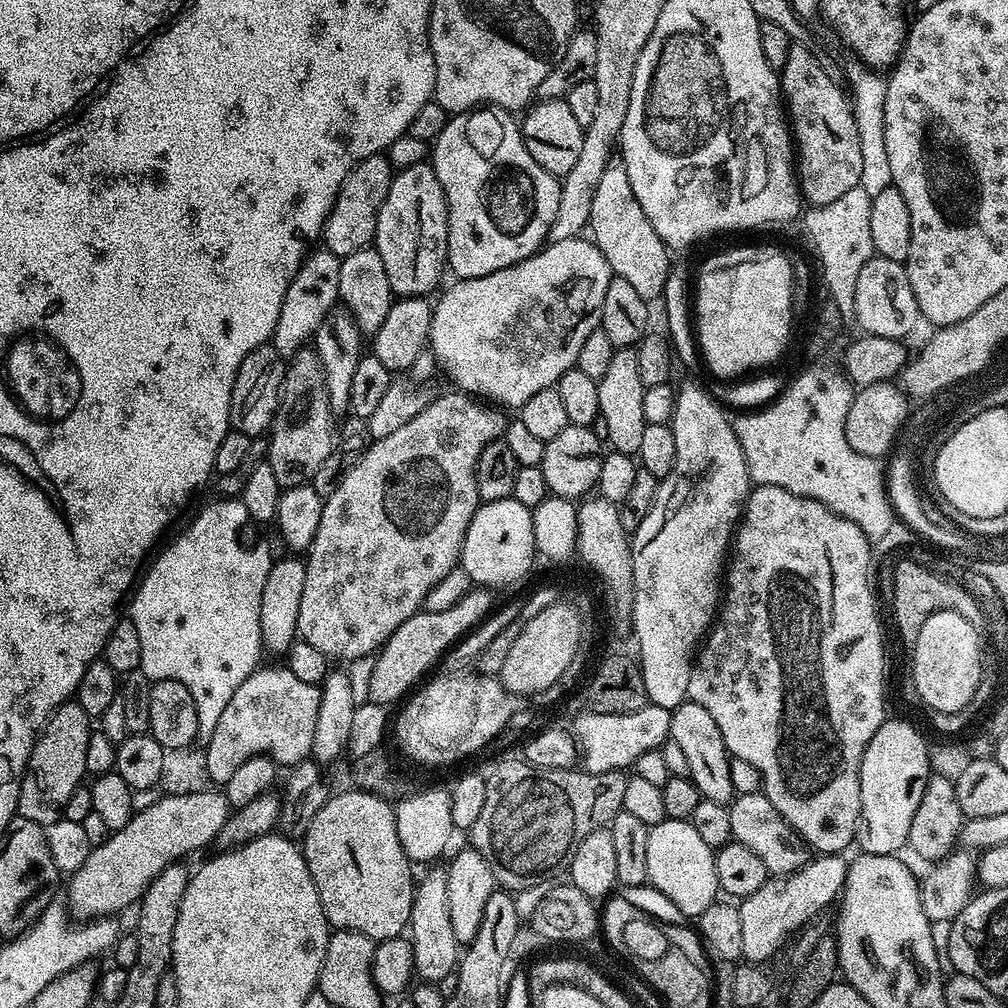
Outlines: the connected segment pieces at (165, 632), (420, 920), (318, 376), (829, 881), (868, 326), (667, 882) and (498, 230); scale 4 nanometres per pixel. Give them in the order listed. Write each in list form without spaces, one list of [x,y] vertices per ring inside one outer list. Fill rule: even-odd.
[[[239,498],[216,500],[206,505],[177,540],[159,549],[160,557],[147,565],[130,596],[130,619],[138,629],[138,642],[142,645],[139,671],[145,672],[153,682],[182,682],[182,686],[194,694],[200,736],[204,738],[214,734],[214,726],[218,726],[222,710],[226,710],[230,698],[234,698],[234,690],[238,690],[238,686],[242,686],[242,682],[246,682],[246,678],[250,678],[250,674],[261,667],[260,652],[265,651],[260,607],[262,586],[266,586],[274,555],[264,544],[247,548],[240,541],[240,531],[249,527],[249,524],[248,511]]]
[[[440,866],[429,867],[429,872],[421,880],[419,877],[412,897],[410,943],[414,954],[414,972],[424,982],[440,982],[438,980],[444,980],[447,976],[449,979],[462,955],[462,946],[454,938],[454,926],[450,926],[450,902],[446,902],[448,874],[443,867],[436,867]]]
[[[304,346],[293,353],[287,361],[284,370],[284,387],[280,393],[280,405],[272,420],[270,435],[267,437],[269,440],[266,463],[270,466],[270,470],[274,470],[274,478],[278,478],[281,489],[309,483],[312,476],[318,474],[318,466],[322,466],[326,454],[330,454],[334,447],[332,419],[334,419],[334,413],[328,401],[326,378],[320,356],[311,347]]]
[[[820,854],[809,859],[797,872],[772,876],[754,894],[739,901],[742,918],[742,957],[748,962],[768,962],[790,937],[806,924],[811,924],[823,908],[837,903],[844,888],[849,861],[840,854]]]
[[[873,254],[866,262],[866,266],[862,266],[862,270],[858,273],[858,286],[854,286],[854,306],[851,315],[856,316],[856,324],[860,327],[861,333],[903,341],[904,335],[915,326],[916,320],[921,319],[918,304],[914,298],[914,290],[910,290],[907,267],[899,260]]]
[[[665,819],[649,827],[646,838],[646,870],[648,884],[674,902],[686,918],[698,918],[706,906],[717,903],[720,887],[714,870],[716,854],[702,842],[698,830],[686,820]]]
[[[480,106],[471,112],[457,112],[449,115],[442,134],[438,134],[438,138],[431,145],[430,163],[434,174],[437,175],[438,182],[441,183],[442,190],[445,192],[445,198],[448,200],[448,255],[446,264],[450,270],[452,267],[453,277],[462,280],[482,278],[486,274],[494,274],[494,270],[509,268],[526,258],[530,258],[535,252],[540,251],[542,243],[548,237],[550,226],[556,221],[561,181],[557,177],[551,176],[542,166],[538,166],[538,162],[534,162],[534,158],[530,158],[530,150],[526,150],[524,145],[521,125],[518,123],[517,117],[515,120],[512,116],[515,115],[509,109],[495,106]]]

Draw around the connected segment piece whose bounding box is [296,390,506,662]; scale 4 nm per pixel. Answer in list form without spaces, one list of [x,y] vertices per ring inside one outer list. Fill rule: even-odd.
[[[459,390],[451,391],[445,396],[438,397],[437,400],[436,397],[429,399],[428,405],[417,416],[410,418],[410,422],[406,422],[406,426],[398,426],[398,430],[394,430],[394,434],[386,434],[386,438],[369,443],[362,459],[343,476],[337,488],[324,501],[322,522],[318,522],[318,534],[314,534],[314,542],[308,547],[306,553],[306,578],[302,586],[302,606],[298,606],[298,626],[296,627],[299,639],[310,642],[310,646],[322,650],[324,656],[329,658],[337,656],[338,659],[344,660],[343,662],[351,662],[375,653],[381,645],[388,641],[390,634],[394,634],[394,630],[398,630],[398,626],[402,626],[402,622],[406,622],[406,618],[421,611],[428,591],[450,570],[454,570],[459,565],[460,551],[468,523],[482,503],[476,481],[476,463],[482,454],[484,445],[503,437],[506,416],[503,416],[503,414],[505,415],[503,411],[485,406],[479,399]]]

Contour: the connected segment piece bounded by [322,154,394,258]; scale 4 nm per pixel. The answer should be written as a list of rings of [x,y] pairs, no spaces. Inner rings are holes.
[[[381,154],[366,158],[344,180],[340,193],[328,221],[324,223],[322,233],[323,243],[334,255],[341,258],[354,254],[360,248],[367,248],[375,238],[376,215],[379,208],[386,201],[387,192],[390,190],[394,169],[387,155]]]

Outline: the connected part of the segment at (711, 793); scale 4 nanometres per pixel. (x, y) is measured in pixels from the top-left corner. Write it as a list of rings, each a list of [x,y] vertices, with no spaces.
[[[689,699],[671,709],[671,714],[672,721],[668,735],[671,740],[678,742],[679,748],[686,753],[688,779],[694,782],[694,786],[698,786],[703,799],[727,805],[734,796],[732,783],[728,777],[730,753],[714,718],[710,718],[707,710],[702,710],[702,706]]]

